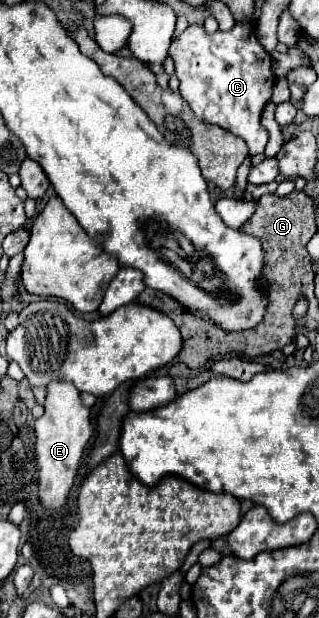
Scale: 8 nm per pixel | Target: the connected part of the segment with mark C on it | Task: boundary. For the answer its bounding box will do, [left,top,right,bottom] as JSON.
[169,22,275,156]

